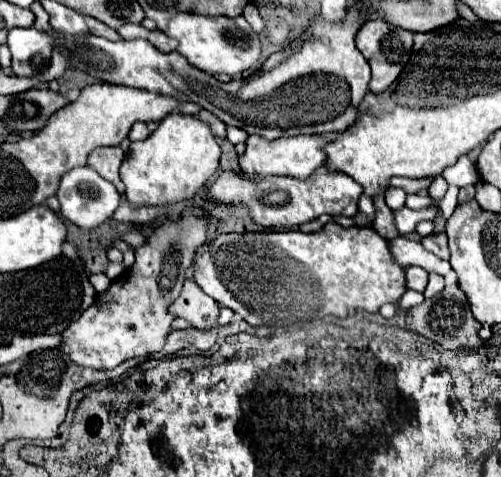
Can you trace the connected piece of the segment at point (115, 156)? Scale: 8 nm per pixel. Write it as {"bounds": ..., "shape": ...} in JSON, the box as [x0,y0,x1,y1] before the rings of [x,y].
{"bounds":[88,147,124,193],"shape":[[[98,147],[88,157],[88,167],[98,171],[110,183],[114,183],[118,193],[124,193],[124,183],[122,183],[120,173],[118,173],[122,159],[124,159],[124,153],[120,147]]]}

